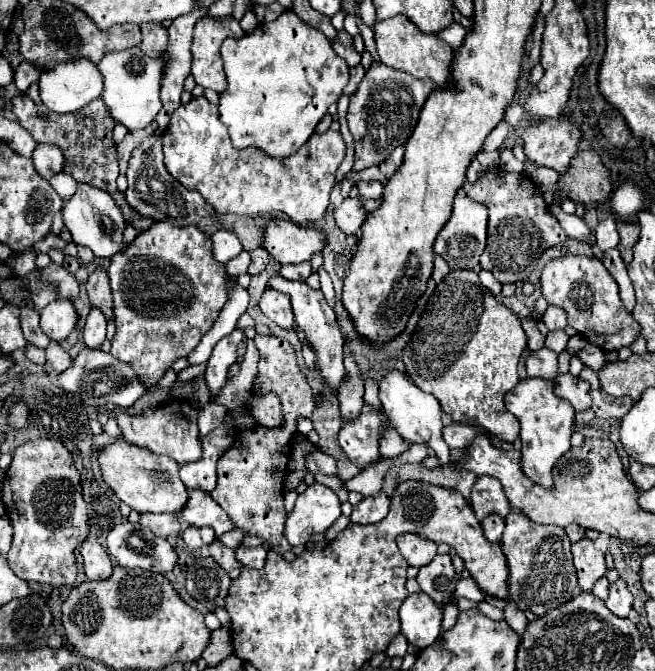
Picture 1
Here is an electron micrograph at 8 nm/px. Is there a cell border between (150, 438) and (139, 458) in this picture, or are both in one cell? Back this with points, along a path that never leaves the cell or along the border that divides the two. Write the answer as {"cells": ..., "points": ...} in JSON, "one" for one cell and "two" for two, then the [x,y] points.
{"cells":"two","points":[[123,439],[130,444],[150,450],[154,454],[172,458],[172,460],[175,460],[180,465]]}

